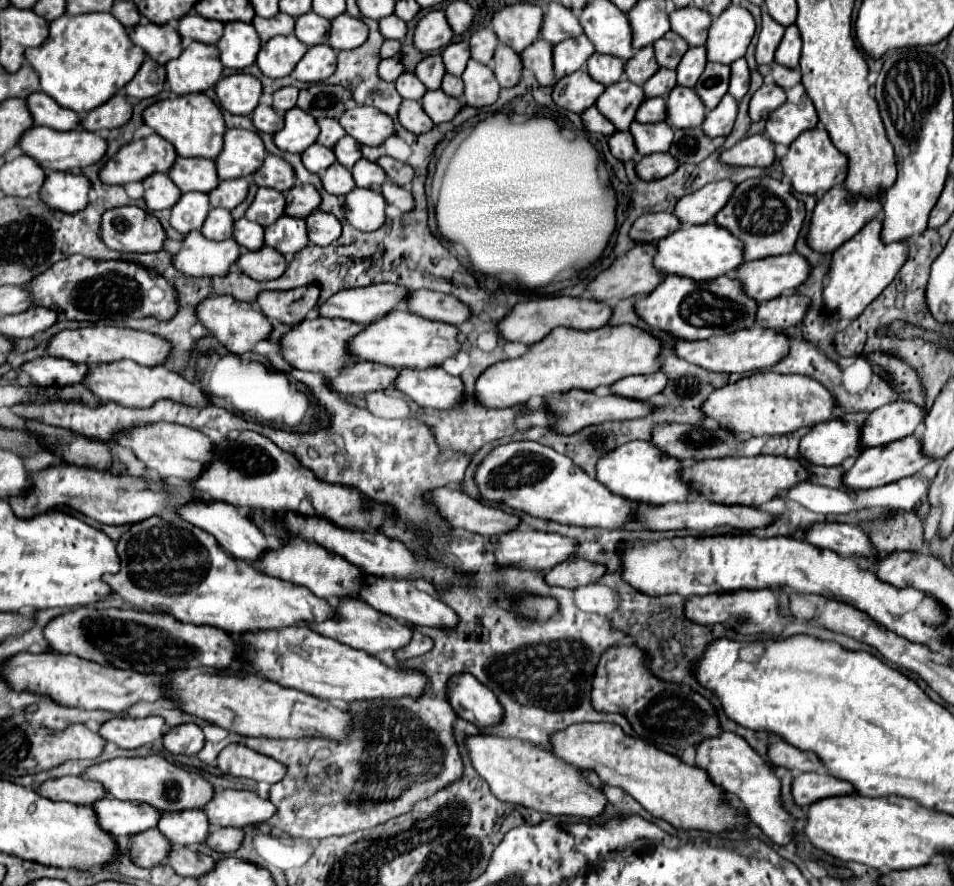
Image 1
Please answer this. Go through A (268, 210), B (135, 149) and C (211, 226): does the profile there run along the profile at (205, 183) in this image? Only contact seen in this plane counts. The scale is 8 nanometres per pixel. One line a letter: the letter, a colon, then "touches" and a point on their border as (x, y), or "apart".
A: apart
B: touches (173, 164)
C: apart

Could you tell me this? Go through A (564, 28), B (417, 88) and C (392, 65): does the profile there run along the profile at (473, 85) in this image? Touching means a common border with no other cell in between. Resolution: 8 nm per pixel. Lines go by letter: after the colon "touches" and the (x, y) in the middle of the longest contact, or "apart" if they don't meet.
A: apart
B: apart
C: apart

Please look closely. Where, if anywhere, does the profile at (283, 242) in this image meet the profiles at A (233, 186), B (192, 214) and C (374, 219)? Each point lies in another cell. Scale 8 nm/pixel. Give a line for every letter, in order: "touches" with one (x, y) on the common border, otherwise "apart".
A: apart
B: apart
C: apart

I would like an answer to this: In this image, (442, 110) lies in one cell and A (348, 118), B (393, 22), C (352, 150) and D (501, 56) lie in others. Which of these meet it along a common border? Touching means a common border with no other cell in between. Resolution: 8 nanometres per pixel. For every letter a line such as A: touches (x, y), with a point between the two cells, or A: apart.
A: apart
B: apart
C: apart
D: apart

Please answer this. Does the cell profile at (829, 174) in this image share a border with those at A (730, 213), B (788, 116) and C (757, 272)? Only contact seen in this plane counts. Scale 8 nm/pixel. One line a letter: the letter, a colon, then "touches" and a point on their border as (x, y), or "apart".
A: touches (791, 185)
B: touches (800, 134)
C: apart

